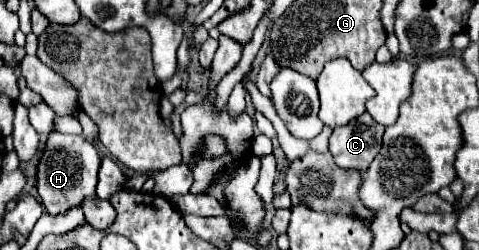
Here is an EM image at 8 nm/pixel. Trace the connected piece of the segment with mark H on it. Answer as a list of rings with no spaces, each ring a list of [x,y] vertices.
[[[51,133],[37,165],[37,193],[45,211],[51,215],[59,215],[69,211],[71,207],[81,207],[87,197],[95,197],[99,165],[101,157],[95,145],[85,137]]]

